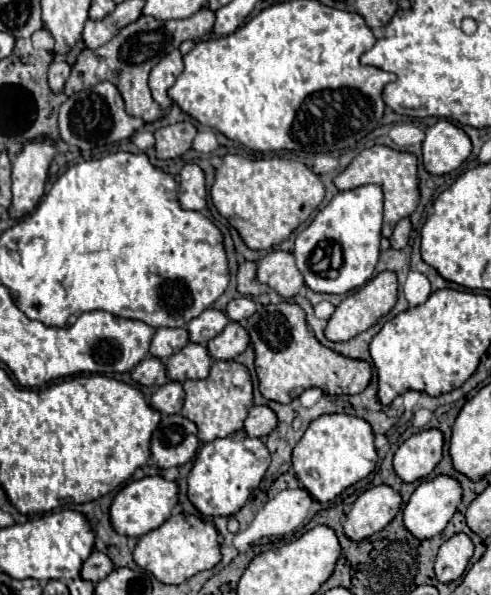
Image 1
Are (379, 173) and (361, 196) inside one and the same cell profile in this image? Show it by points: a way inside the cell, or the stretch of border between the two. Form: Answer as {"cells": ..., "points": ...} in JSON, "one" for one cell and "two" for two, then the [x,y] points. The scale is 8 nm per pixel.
{"cells":"two","points":[[339,191],[347,191],[356,187],[361,187],[362,185],[369,184],[376,184],[382,187],[385,197],[382,225],[383,236]]}

